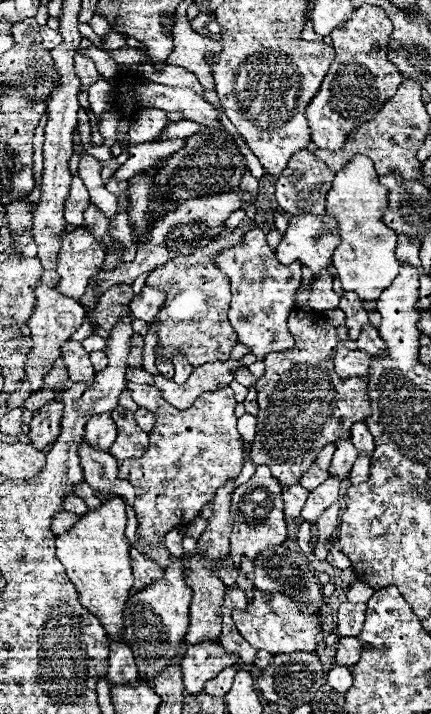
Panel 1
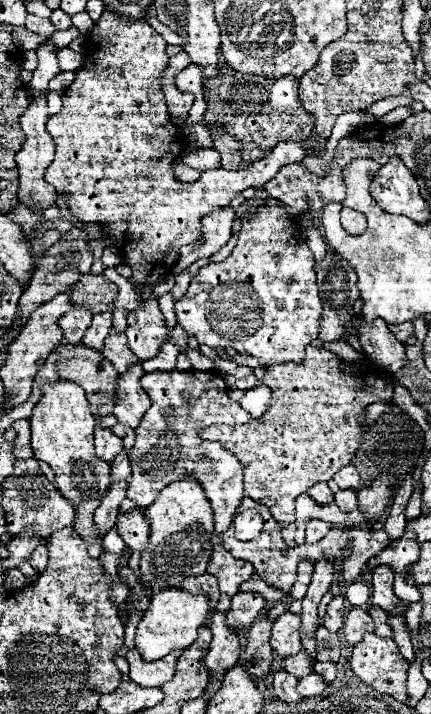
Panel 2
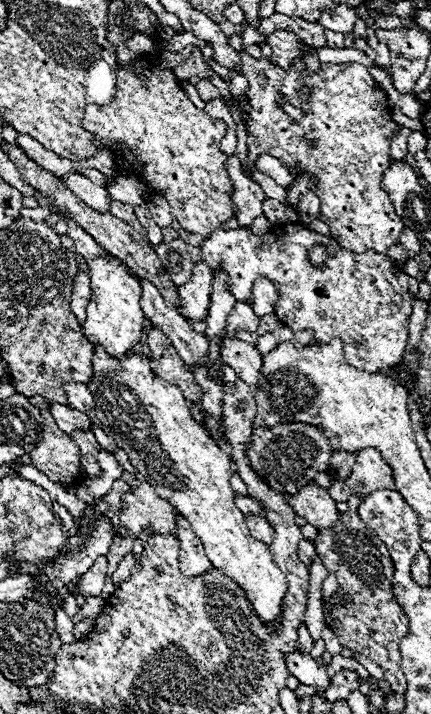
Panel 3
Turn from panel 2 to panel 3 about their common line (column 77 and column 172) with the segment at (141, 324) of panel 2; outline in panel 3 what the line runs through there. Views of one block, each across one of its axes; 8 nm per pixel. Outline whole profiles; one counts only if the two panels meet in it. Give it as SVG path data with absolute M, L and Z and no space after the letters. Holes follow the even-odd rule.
M148 56L152 68L146 70L146 80L140 80L128 66L118 70L118 92L106 106L88 106L84 112L82 126L98 140L102 140L102 148L110 150L114 156L124 158L126 150L134 150L134 156L140 158L140 164L144 166L140 180L148 188L148 192L164 192L164 198L170 204L170 214L180 222L180 226L192 234L200 234L202 238L208 238L212 230L216 230L222 222L230 220L234 216L232 212L232 180L226 172L226 160L228 156L220 150L220 142L226 136L226 124L218 118L208 116L204 110L196 108L188 96L178 86L176 76L172 70L164 68L156 56Z

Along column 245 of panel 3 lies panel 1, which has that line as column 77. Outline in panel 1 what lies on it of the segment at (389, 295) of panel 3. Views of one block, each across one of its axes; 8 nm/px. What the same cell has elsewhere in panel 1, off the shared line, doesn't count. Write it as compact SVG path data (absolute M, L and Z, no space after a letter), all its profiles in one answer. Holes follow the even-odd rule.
M76 228L74 232L64 234L60 242L62 248L56 268L60 274L60 282L56 284L56 290L80 300L80 294L86 292L88 282L98 274L104 252L96 244L94 234L90 234L86 228Z

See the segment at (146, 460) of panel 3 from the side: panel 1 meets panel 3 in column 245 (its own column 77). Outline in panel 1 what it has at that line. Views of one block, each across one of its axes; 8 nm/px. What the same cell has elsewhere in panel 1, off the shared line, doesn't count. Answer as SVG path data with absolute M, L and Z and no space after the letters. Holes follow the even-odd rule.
M114 496L102 502L100 508L80 514L78 522L66 534L56 538L56 558L64 564L68 578L74 582L82 606L100 618L102 626L112 638L122 634L122 610L134 582L130 570L130 542L124 536L124 528L124 500Z

